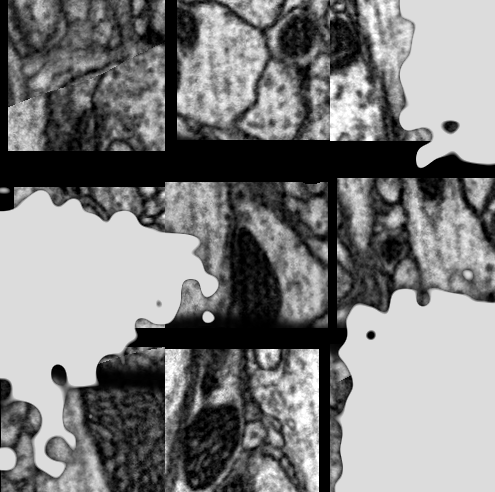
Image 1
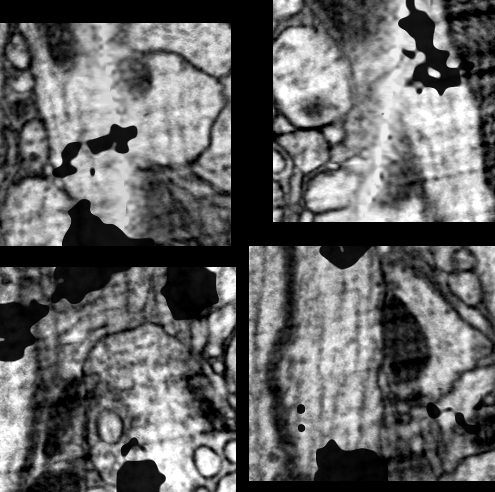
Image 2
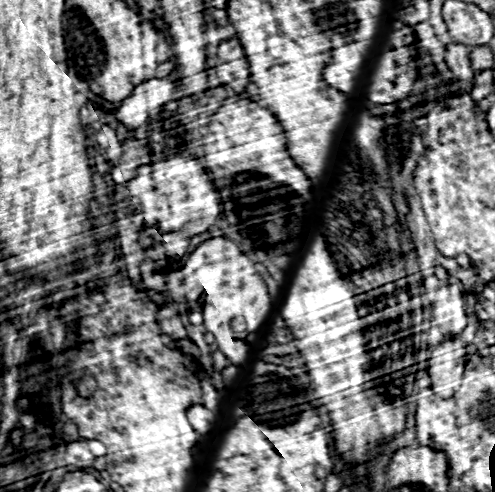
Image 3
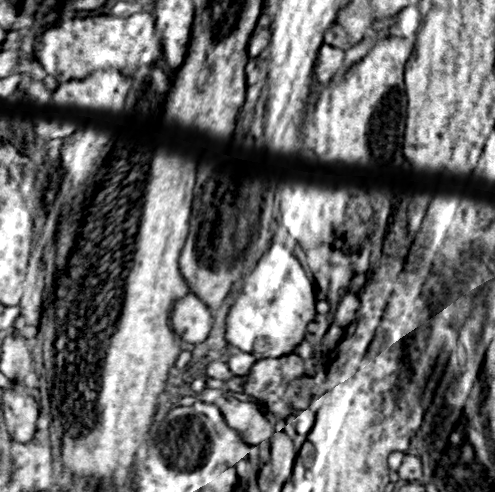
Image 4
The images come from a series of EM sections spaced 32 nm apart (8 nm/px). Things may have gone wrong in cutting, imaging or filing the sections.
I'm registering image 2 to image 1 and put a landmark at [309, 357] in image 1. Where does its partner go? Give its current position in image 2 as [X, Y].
[151, 434]

